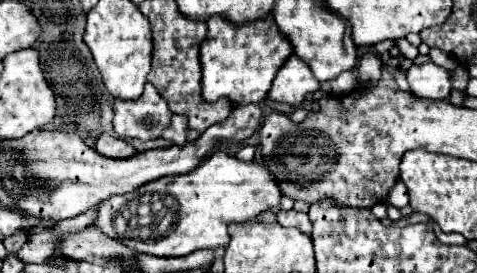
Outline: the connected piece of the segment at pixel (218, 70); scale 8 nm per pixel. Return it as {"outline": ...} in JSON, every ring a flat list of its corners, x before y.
{"outline":[[211,16,207,24,209,34,201,46,203,98,207,102,229,98,233,104,263,102,271,90,277,70,293,54,293,44,289,38,279,32,271,16,253,20,251,24,233,24,223,16]]}

